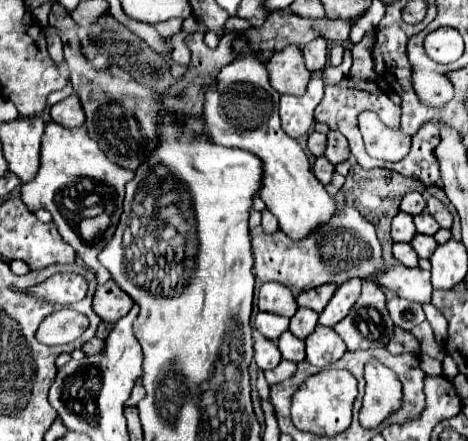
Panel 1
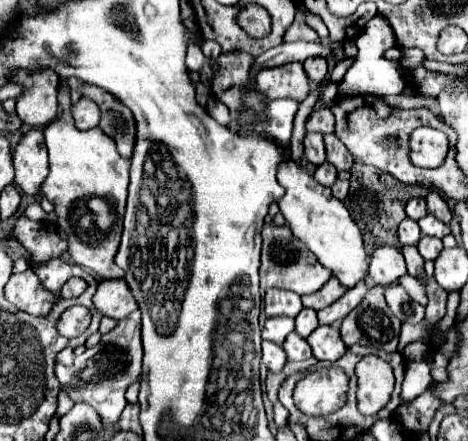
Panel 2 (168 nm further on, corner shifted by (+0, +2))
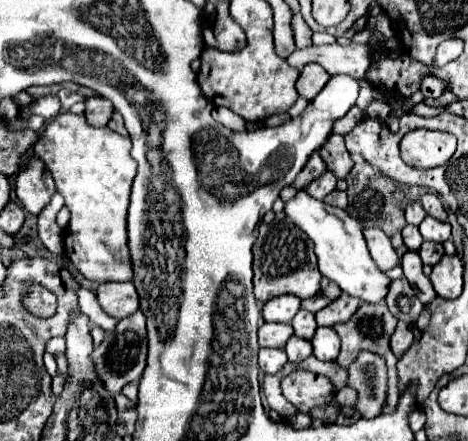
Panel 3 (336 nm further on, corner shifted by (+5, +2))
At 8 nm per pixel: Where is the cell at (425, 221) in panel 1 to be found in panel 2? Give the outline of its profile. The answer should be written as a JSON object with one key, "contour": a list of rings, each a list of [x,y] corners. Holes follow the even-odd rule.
{"contour":[[[427,215],[419,221],[419,227],[421,227],[421,233],[423,235],[429,235],[429,237],[437,237],[437,239],[443,239],[445,235],[451,233],[449,225],[447,223],[441,223],[437,217],[433,215]]]}

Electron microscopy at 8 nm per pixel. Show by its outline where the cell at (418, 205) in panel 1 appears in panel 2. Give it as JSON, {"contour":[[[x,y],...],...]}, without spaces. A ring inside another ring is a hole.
{"contour":[[[411,199],[409,203],[407,203],[407,217],[411,217],[411,219],[415,219],[415,221],[419,221],[419,219],[423,219],[427,215],[427,203],[425,203],[425,199]]]}

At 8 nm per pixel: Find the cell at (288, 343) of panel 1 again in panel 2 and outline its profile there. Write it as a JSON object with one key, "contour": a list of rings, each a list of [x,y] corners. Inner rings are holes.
{"contour":[[[295,331],[287,337],[287,341],[283,343],[283,349],[285,349],[289,361],[305,361],[311,357],[309,343],[303,337],[299,337]]]}

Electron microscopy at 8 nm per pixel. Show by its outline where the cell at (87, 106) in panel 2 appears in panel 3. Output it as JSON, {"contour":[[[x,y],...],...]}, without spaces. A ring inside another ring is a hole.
{"contour":[[[90,97],[90,99],[86,99],[84,117],[94,127],[104,127],[110,121],[112,111],[114,111],[112,103],[108,99],[104,99],[104,97]]]}

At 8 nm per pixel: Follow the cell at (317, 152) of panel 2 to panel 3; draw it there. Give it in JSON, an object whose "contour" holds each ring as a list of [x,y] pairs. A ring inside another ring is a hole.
{"contour":[[[312,153],[312,155],[310,155],[310,161],[306,161],[302,173],[300,173],[300,175],[296,177],[296,181],[294,181],[296,189],[304,189],[310,181],[318,179],[324,171],[326,171],[326,163],[322,161],[322,157],[320,157],[318,153]]]}

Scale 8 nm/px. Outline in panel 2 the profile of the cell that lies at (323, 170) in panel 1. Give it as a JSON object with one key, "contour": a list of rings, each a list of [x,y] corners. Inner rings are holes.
{"contour":[[[323,163],[323,165],[319,165],[317,169],[315,169],[315,181],[319,183],[319,185],[323,185],[323,187],[331,187],[333,183],[335,183],[335,179],[337,179],[337,169],[333,167],[333,165],[327,165],[327,163]]]}

